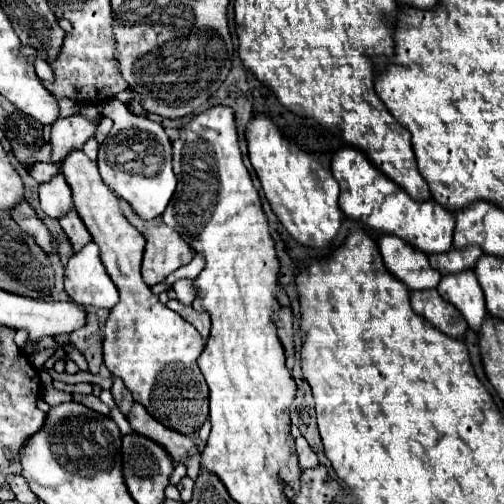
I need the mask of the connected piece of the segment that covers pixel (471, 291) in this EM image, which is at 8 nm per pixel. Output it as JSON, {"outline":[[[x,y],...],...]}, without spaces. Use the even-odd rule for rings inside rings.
{"outline":[[[467,271],[467,275],[455,275],[455,279],[441,279],[437,291],[445,301],[459,309],[469,329],[473,331],[481,329],[487,317],[487,309],[483,303],[483,291],[473,271]]]}

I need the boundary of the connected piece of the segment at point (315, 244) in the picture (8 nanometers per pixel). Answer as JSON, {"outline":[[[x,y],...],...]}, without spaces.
{"outline":[[[257,115],[249,121],[247,145],[251,165],[261,181],[265,197],[289,235],[305,247],[325,249],[341,227],[339,185],[335,177],[309,153],[297,149],[297,145],[285,139],[265,115]]]}

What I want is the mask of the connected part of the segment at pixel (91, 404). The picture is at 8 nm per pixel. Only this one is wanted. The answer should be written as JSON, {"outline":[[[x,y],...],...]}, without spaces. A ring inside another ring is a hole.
{"outline":[[[73,395],[73,399],[75,401],[79,401],[79,403],[83,403],[85,407],[89,407],[89,409],[93,409],[93,411],[99,411],[101,415],[111,415],[111,409],[99,399],[99,397],[95,397],[95,395]]]}

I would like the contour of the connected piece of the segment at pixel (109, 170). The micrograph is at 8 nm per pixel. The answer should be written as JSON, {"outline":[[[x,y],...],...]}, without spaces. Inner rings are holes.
{"outline":[[[107,99],[103,103],[105,117],[113,119],[113,129],[105,137],[105,141],[99,145],[99,173],[103,181],[119,195],[123,197],[135,213],[143,219],[153,219],[165,211],[169,205],[177,179],[171,169],[171,141],[165,135],[163,127],[149,117],[137,117],[131,111],[127,111],[125,103],[119,99]]]}

